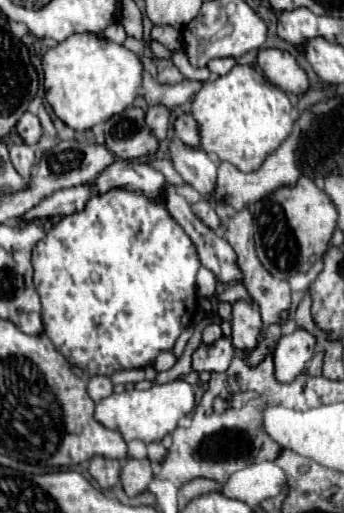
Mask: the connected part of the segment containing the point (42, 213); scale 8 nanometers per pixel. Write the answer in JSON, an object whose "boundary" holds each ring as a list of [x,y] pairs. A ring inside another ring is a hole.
{"boundary":[[[78,185],[76,189],[58,189],[48,197],[48,201],[40,201],[36,209],[30,209],[24,213],[24,217],[18,217],[18,221],[32,221],[32,219],[50,219],[50,217],[66,217],[74,211],[82,211],[86,201],[92,197],[92,191],[88,185]]]}

